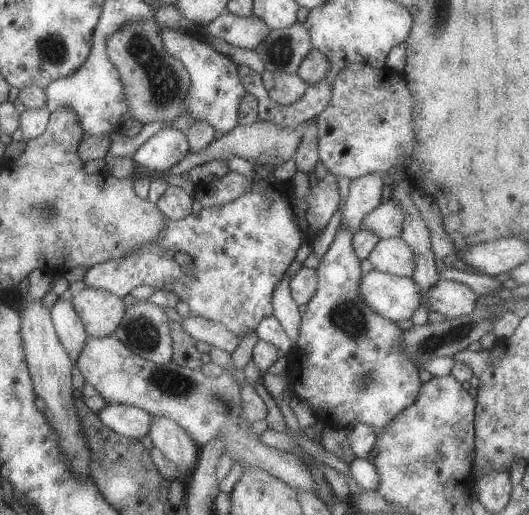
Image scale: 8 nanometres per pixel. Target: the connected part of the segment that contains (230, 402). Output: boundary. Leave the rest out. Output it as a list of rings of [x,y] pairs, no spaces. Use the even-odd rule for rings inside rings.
[[[87,336],[73,365],[85,383],[95,387],[107,404],[135,407],[153,418],[173,421],[198,448],[220,440],[221,453],[229,457],[231,464],[241,466],[242,471],[261,469],[295,490],[300,488],[316,493],[309,469],[297,454],[266,447],[261,443],[260,435],[249,430],[251,424],[240,418],[240,387],[228,366],[218,377],[206,377],[200,370],[177,366],[171,360],[156,365],[134,355],[111,336]]]

